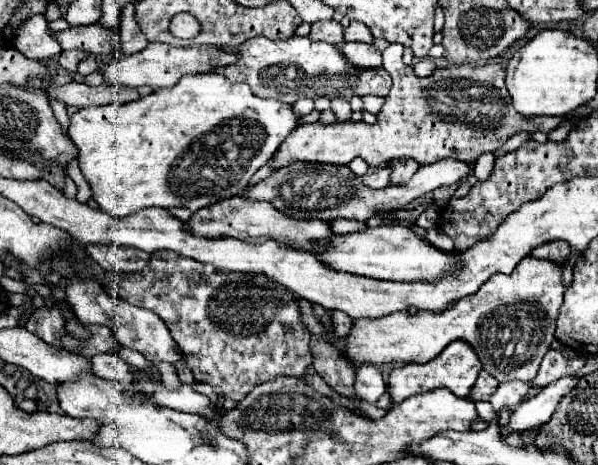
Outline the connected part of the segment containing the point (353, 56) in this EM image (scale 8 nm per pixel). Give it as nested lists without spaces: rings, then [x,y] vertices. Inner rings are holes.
[[[351,41],[345,43],[343,53],[347,53],[347,59],[357,67],[381,67],[381,49],[373,43]]]

